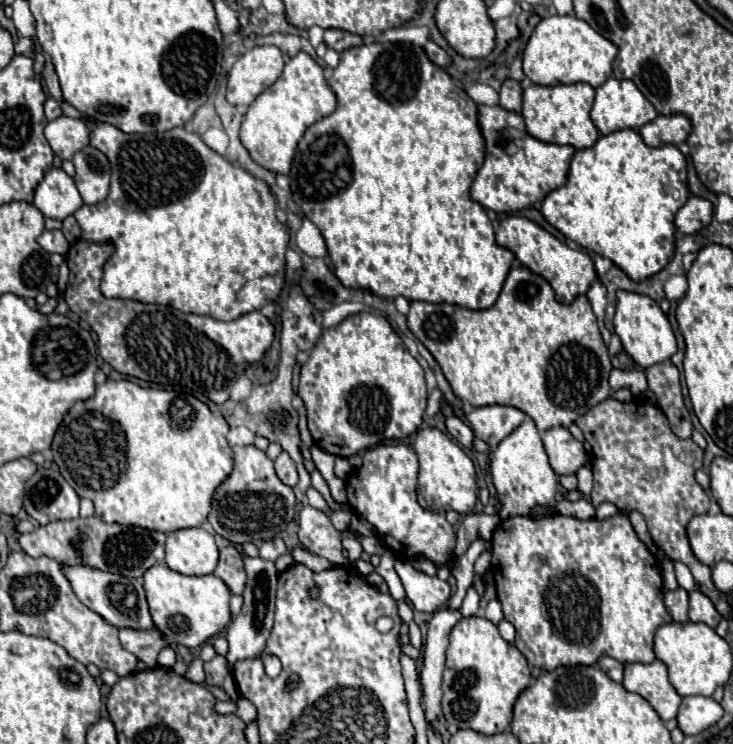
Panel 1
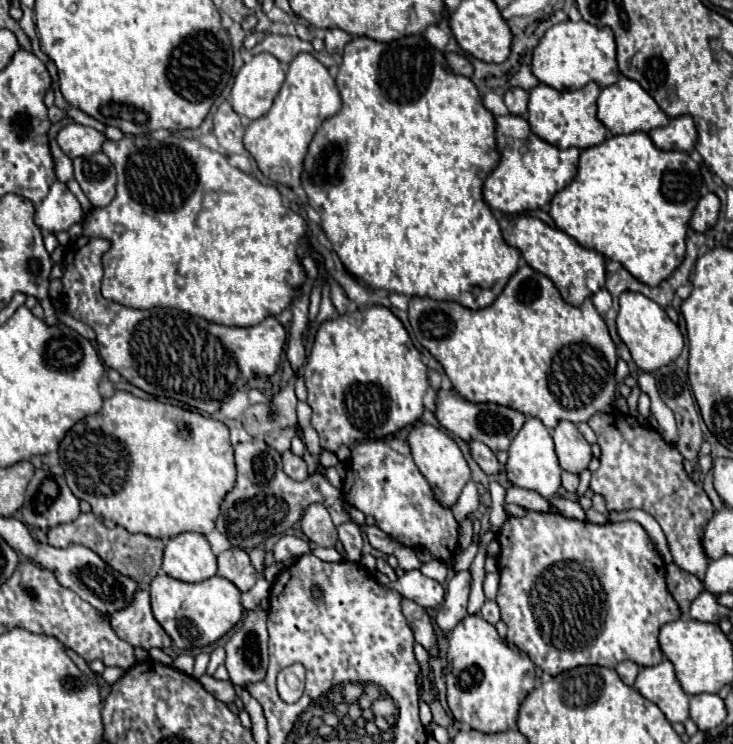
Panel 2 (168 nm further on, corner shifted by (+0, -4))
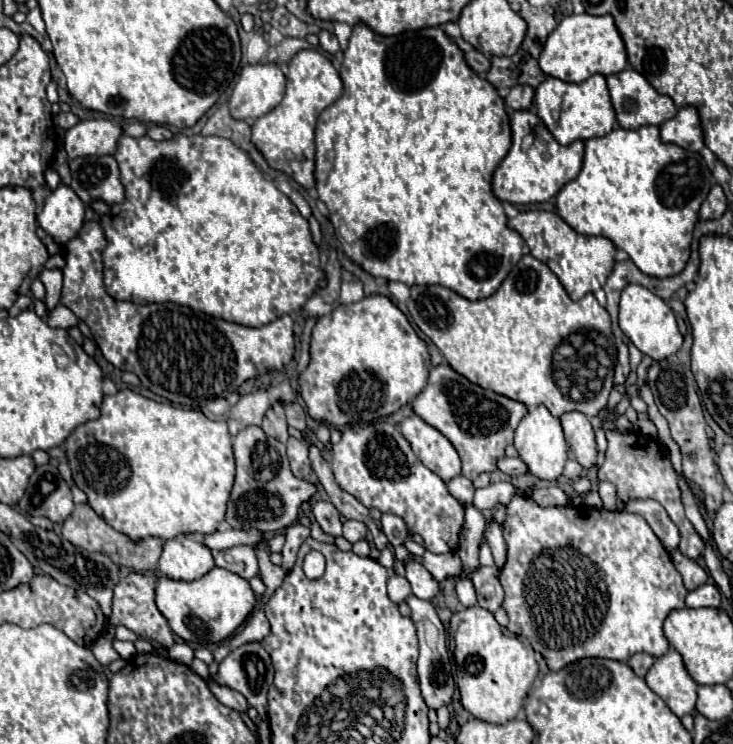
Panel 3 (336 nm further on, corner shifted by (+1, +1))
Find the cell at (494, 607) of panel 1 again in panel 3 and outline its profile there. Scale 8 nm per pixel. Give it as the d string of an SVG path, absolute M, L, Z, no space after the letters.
M481 565L475 571L475 577L471 579L477 591L477 605L487 609L489 613L495 613L503 603L503 589L501 589L495 569L497 569L495 566Z

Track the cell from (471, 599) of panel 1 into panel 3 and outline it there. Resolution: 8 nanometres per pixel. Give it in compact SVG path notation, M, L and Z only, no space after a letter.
M457 577L457 579L455 579L455 591L457 591L459 601L461 601L465 607L473 607L473 605L477 605L477 597L475 597L475 589L473 589L471 579Z

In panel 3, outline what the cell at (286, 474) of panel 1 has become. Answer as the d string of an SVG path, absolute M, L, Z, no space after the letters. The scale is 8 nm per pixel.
M289 437L287 441L287 457L290 463L291 471L298 478L304 479L307 473L311 471L311 461L309 461L309 449L305 441L297 441L295 437Z

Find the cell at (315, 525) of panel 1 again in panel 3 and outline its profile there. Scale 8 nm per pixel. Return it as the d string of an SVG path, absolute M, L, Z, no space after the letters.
M317 501L313 505L313 517L319 523L321 531L333 537L341 535L341 521L339 521L339 511L329 503L329 501Z

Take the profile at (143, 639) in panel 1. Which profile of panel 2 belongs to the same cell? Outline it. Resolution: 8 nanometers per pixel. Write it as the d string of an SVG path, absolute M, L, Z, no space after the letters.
M138 588L132 602L124 610L118 610L110 616L110 624L114 632L134 648L140 646L150 650L156 646L160 650L166 650L172 644L170 636L152 614L150 594L146 588Z

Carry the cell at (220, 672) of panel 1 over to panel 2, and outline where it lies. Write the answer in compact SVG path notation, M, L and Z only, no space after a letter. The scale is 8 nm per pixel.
M204 674L204 676L200 678L200 684L202 684L216 700L220 700L220 702L224 702L224 704L232 704L234 698L236 698L236 692L234 692L234 688L232 688L230 682L220 682L220 680L214 680L212 676Z

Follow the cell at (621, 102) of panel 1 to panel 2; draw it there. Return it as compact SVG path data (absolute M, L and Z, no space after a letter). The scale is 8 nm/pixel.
M622 76L616 84L602 88L598 96L598 116L612 134L632 134L640 130L650 132L668 124L668 116L660 110L654 98L636 80L630 80L626 76Z

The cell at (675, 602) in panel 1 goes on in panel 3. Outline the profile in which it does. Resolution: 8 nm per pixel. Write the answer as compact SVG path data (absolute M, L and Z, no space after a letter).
M671 551L671 559L673 559L675 569L681 573L687 591L693 591L707 581L707 573L699 563L687 561L687 557L683 557L679 551Z

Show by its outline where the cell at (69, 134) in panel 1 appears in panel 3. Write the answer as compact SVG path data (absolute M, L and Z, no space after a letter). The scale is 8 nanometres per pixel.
M85 119L65 133L65 151L69 159L85 155L113 155L121 127L107 119Z

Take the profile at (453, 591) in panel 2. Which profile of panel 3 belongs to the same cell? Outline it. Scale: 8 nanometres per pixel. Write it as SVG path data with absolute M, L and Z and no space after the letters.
M473 505L465 509L465 523L459 535L459 557L461 557L461 575L469 577L479 569L479 545L483 541L485 533L485 519L481 511L477 511Z

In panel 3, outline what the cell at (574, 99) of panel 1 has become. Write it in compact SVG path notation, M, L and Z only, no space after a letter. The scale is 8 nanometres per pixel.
M591 75L583 83L565 83L555 77L547 77L535 89L535 111L539 119L547 125L551 135L561 143L569 145L577 139L585 141L591 137L603 137L615 127L615 109L605 85L603 75Z

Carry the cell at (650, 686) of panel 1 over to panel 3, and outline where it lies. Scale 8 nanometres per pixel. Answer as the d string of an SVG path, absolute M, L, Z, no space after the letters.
M673 647L663 657L655 659L645 681L647 687L655 691L677 717L693 713L697 683L689 677L681 655Z

